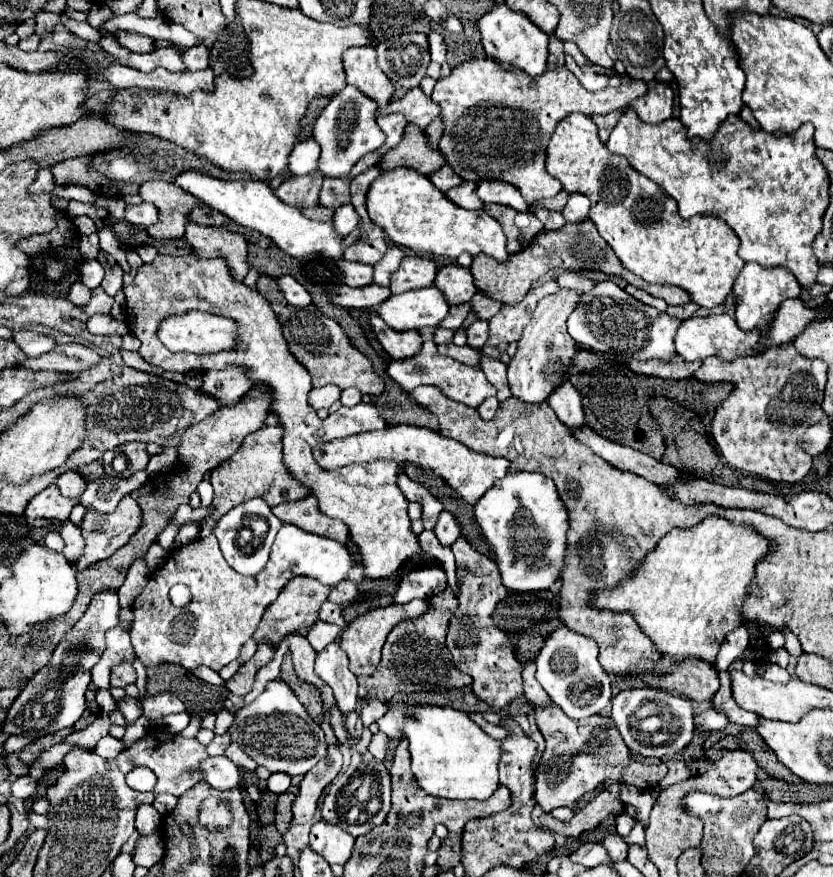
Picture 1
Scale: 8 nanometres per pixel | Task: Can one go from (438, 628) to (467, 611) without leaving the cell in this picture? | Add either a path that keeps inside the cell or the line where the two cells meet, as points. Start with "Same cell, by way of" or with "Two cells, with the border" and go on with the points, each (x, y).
Two cells, with the border (457, 598), (457, 611), (449, 622), (446, 645), (448, 646), (449, 654), (452, 654), (454, 665), (460, 671), (472, 677), (473, 683), (471, 686)

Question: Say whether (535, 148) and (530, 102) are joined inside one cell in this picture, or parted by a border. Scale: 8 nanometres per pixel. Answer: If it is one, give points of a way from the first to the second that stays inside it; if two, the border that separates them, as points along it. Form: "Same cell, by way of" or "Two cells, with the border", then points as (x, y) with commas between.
Same cell, by way of (533, 125)

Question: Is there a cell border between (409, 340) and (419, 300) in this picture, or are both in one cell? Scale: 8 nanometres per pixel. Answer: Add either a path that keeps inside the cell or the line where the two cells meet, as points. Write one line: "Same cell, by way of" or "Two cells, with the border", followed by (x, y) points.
Two cells, with the border (371, 310), (377, 311), (377, 314), (380, 314), (381, 318), (393, 330), (403, 332), (418, 330)

